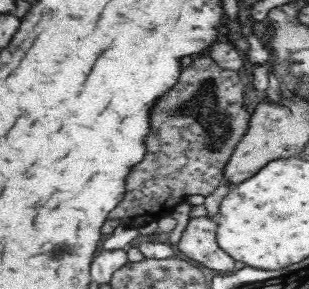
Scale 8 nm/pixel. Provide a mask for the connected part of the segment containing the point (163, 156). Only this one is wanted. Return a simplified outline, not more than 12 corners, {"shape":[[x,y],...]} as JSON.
{"shape":[[193,59],[107,219],[209,197],[249,131],[241,77]]}

